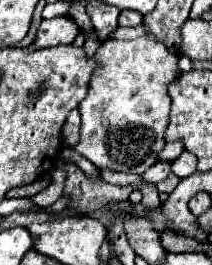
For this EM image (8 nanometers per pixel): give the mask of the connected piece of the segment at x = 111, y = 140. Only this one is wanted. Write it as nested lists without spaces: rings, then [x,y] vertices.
[[[141,36],[139,40],[107,40],[95,60],[101,68],[93,72],[89,92],[79,104],[83,124],[75,150],[97,168],[143,174],[157,162],[157,152],[165,146],[163,132],[171,110],[167,84],[181,74],[177,54],[171,54],[153,36]]]

